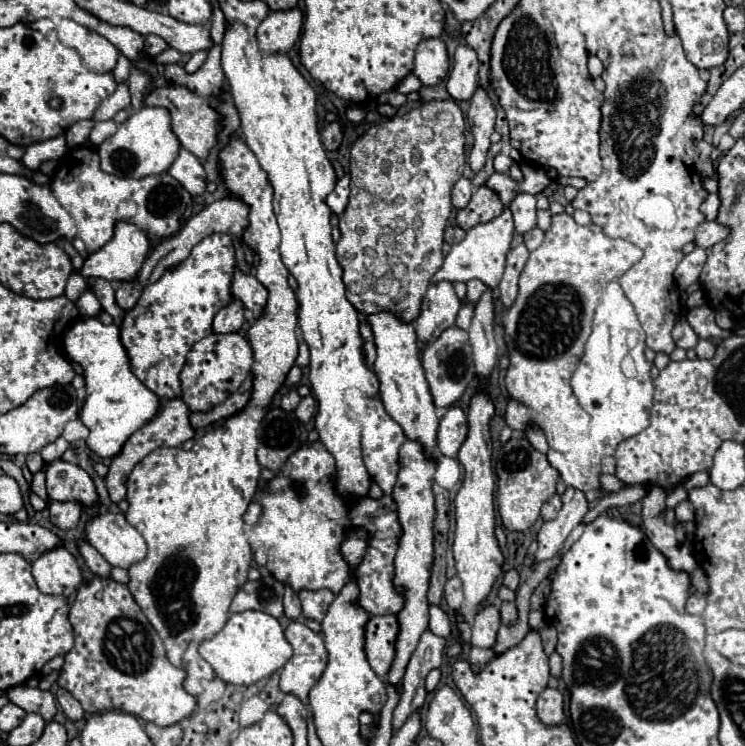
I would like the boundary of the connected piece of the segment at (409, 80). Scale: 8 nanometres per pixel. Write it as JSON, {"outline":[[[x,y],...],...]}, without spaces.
{"outline":[[[410,73],[397,84],[396,90],[407,95],[411,92],[419,91],[421,87],[422,83],[419,79],[413,73]]]}

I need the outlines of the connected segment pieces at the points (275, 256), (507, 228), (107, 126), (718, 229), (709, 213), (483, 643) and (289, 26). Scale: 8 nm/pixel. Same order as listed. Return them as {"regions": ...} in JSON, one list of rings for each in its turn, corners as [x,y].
{"regions":[[[[233,133],[229,145],[219,151],[219,173],[225,181],[229,195],[241,197],[241,201],[249,205],[249,225],[245,227],[243,243],[247,249],[251,249],[259,257],[259,267],[257,267],[255,277],[269,291],[267,305],[261,317],[249,329],[249,343],[255,353],[255,361],[251,367],[253,393],[249,397],[249,403],[241,411],[237,411],[233,417],[229,417],[222,424],[205,433],[193,445],[193,449],[185,451],[179,447],[175,449],[161,447],[161,449],[151,451],[143,461],[139,461],[127,479],[129,509],[125,513],[127,521],[147,541],[147,557],[129,567],[127,587],[133,593],[141,611],[147,615],[153,629],[163,639],[167,659],[175,667],[181,667],[187,671],[185,689],[195,697],[201,695],[203,681],[209,681],[215,677],[211,665],[205,659],[201,659],[201,655],[197,653],[197,647],[203,639],[209,639],[217,631],[223,629],[229,617],[229,605],[235,593],[247,581],[247,571],[253,561],[253,551],[243,531],[245,527],[243,513],[247,511],[251,499],[255,497],[257,481],[261,475],[261,467],[255,455],[257,453],[257,429],[261,427],[261,417],[265,417],[265,409],[269,409],[275,393],[285,383],[287,373],[291,371],[297,359],[295,327],[297,327],[299,301],[287,283],[289,271],[279,257],[279,227],[277,227],[273,207],[271,207],[273,187],[267,179],[267,173],[257,163],[257,157],[253,155],[253,151],[245,145],[245,141],[237,133]]],[[[505,209],[499,217],[495,217],[489,223],[481,223],[475,225],[473,229],[467,231],[465,239],[457,245],[451,247],[449,255],[445,257],[443,267],[433,275],[433,281],[471,281],[471,279],[479,279],[483,283],[487,283],[487,287],[495,289],[501,281],[503,269],[505,269],[505,255],[511,249],[511,237],[513,237],[513,219],[511,219],[511,211]]],[[[109,119],[109,121],[99,121],[99,123],[93,125],[91,135],[89,135],[89,141],[95,143],[95,145],[99,145],[99,143],[103,143],[107,137],[111,137],[111,135],[115,133],[115,129],[117,129],[115,121],[111,121],[111,119]]],[[[705,221],[695,231],[695,245],[707,249],[707,247],[713,247],[715,243],[723,241],[727,235],[729,235],[729,227],[721,225],[717,221]]],[[[709,195],[709,197],[705,199],[705,203],[701,205],[701,211],[705,213],[707,219],[715,219],[717,213],[719,213],[719,207],[721,207],[721,199],[719,199],[717,195]]],[[[485,605],[473,621],[473,635],[471,635],[471,643],[475,647],[485,647],[489,649],[495,643],[495,635],[497,629],[501,625],[501,615],[499,609],[495,605]]],[[[299,7],[287,11],[271,11],[257,29],[257,43],[263,53],[287,53],[303,27],[303,13]]]]}

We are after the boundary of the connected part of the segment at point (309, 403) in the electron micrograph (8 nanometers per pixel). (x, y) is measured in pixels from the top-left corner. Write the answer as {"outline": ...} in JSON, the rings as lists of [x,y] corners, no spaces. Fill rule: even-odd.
{"outline":[[[309,395],[309,397],[303,397],[299,407],[295,409],[295,415],[301,423],[309,423],[313,419],[313,413],[315,413],[315,399]]]}

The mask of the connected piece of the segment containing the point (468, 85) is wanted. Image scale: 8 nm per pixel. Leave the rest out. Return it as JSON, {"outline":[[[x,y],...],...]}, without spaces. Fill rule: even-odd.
{"outline":[[[459,45],[455,51],[455,65],[447,79],[447,91],[455,101],[467,101],[477,89],[477,53],[467,47]]]}

